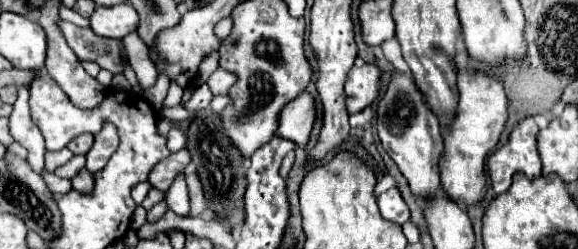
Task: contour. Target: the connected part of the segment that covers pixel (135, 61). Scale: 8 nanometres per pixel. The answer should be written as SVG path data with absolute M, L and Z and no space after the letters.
M127 35L127 39L123 39L123 47L129 55L129 63L133 67L133 71L137 73L137 81L141 83L143 89L149 89L151 83L155 83L155 63L151 63L149 59L149 51L145 47L145 43L139 39L139 35Z

